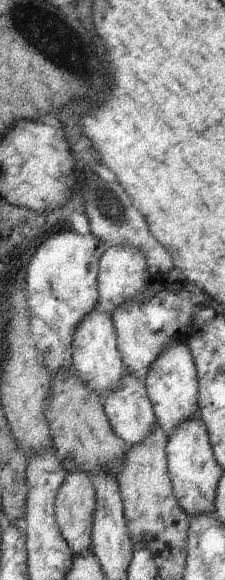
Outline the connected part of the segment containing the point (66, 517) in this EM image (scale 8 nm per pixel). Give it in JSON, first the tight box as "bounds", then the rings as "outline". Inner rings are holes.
{"bounds":[56,471,98,557],"outline":[[[75,471],[67,474],[66,482],[61,486],[56,499],[56,518],[63,537],[77,557],[93,553],[92,533],[97,501],[98,493],[93,478],[87,472]]]}

